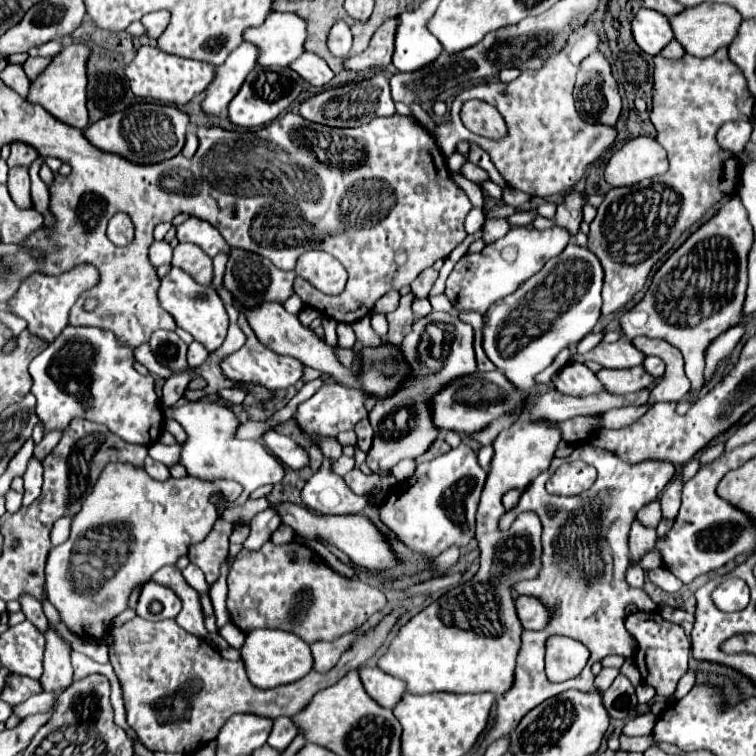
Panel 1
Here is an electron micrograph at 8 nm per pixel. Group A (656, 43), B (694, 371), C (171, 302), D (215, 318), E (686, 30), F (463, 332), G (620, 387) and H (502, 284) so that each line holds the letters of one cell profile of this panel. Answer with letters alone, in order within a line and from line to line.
A
B
C D
E
F
G
H

